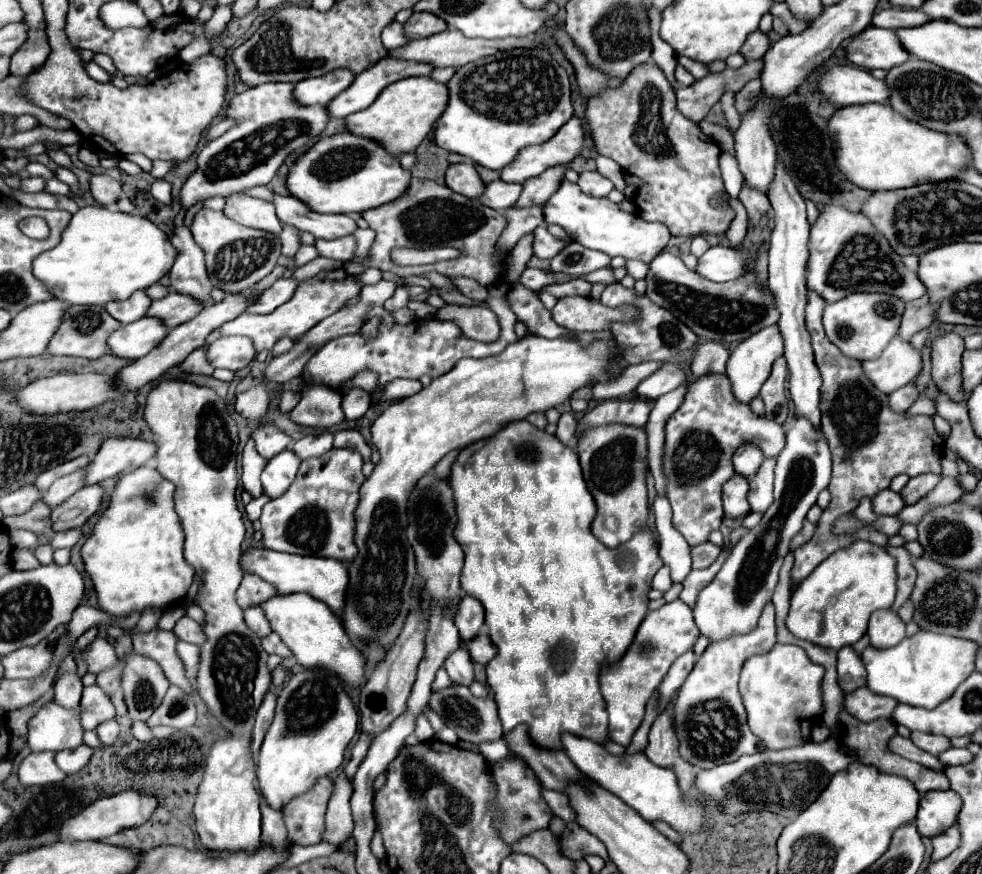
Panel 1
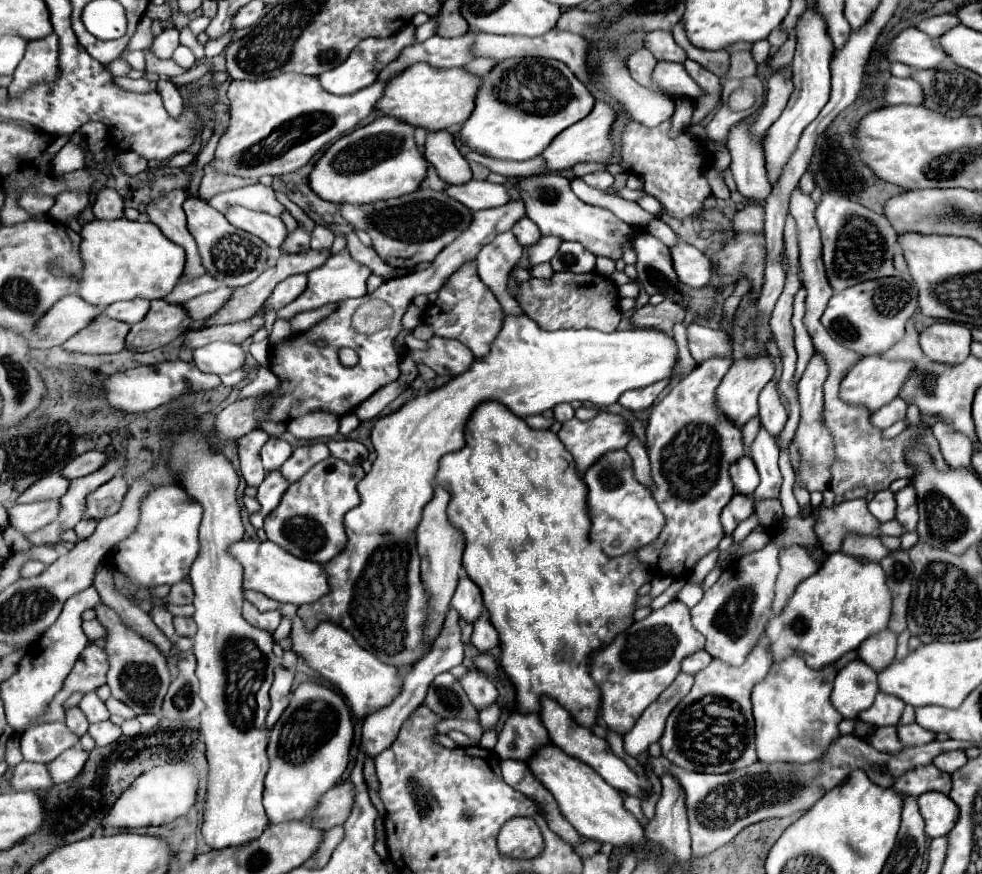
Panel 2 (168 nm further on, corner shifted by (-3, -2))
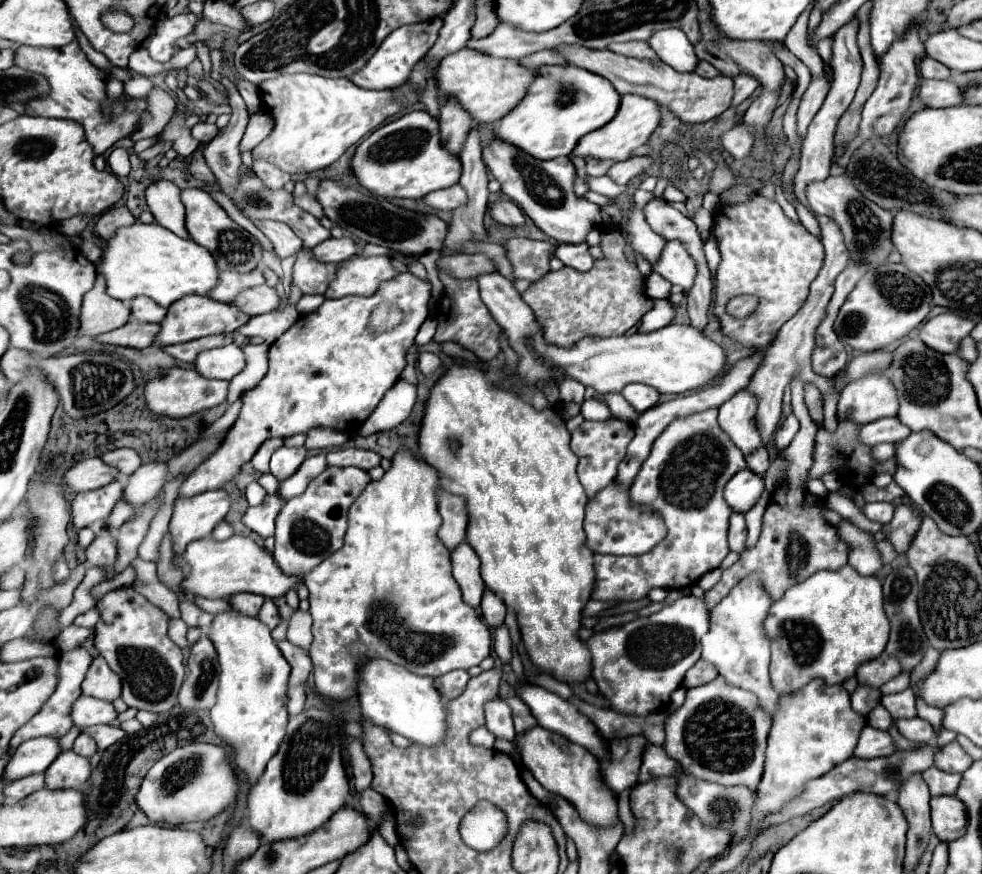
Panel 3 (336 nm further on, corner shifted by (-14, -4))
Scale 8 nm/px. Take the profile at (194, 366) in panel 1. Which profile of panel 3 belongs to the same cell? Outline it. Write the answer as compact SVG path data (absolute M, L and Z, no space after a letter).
M170 368L162 376L146 382L146 404L152 412L170 416L170 418L186 418L196 412L214 408L222 402L226 402L228 396L228 382L226 380L208 380L200 376L196 370L186 368Z

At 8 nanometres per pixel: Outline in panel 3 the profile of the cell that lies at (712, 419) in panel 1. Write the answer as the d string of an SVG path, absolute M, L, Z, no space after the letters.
M710 408L686 418L678 418L670 422L664 432L654 440L650 456L644 460L638 476L634 478L630 486L630 502L636 506L646 506L662 516L662 522L666 524L666 538L658 542L650 552L640 556L594 556L594 570L596 580L592 588L592 600L602 602L632 602L642 600L648 596L652 588L672 588L680 590L686 586L692 586L702 578L706 572L718 568L722 560L726 558L728 550L728 520L730 520L730 508L726 508L726 500L722 496L726 482L742 468L746 468L744 454L732 444L732 440L722 432L722 428L716 422L718 410Z

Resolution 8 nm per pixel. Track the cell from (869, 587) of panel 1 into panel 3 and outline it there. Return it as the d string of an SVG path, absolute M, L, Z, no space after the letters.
M852 566L840 570L816 572L808 580L788 588L782 600L770 606L770 612L764 620L764 630L770 640L772 662L770 678L778 694L794 694L802 690L810 680L822 678L826 684L842 684L844 680L856 676L856 668L862 662L878 658L886 648L886 636L890 632L890 622L886 620L882 608L882 584L874 576L860 576Z

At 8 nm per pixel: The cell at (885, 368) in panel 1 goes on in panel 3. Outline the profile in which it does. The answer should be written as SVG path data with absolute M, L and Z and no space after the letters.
M866 374L848 384L838 400L838 416L854 424L868 424L878 418L896 416L898 398L886 374Z

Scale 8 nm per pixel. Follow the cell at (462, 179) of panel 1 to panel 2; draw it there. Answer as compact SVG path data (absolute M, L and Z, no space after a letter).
M443 130L427 134L423 154L427 162L435 166L439 178L447 184L463 184L473 178L467 160L459 154L453 144L453 136Z

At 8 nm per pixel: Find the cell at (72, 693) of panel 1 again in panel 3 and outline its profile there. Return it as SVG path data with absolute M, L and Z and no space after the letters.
M80 734L80 736L76 738L76 742L74 742L74 752L80 754L80 756L84 756L84 758L92 758L92 756L96 754L96 750L98 750L98 746L96 746L94 740L92 740L90 736L86 736L86 734Z

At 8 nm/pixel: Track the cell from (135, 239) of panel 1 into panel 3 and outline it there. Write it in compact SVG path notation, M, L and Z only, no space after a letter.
M134 222L128 228L120 228L114 238L106 242L104 254L98 262L100 272L106 278L106 292L122 302L136 296L150 296L164 308L174 304L186 294L208 294L218 284L216 260L192 240L180 238L160 224Z

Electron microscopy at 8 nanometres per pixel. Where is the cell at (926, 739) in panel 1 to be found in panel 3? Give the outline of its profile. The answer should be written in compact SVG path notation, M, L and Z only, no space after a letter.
M918 716L910 718L910 720L898 720L896 728L904 738L908 738L912 742L928 742L934 738L934 728Z

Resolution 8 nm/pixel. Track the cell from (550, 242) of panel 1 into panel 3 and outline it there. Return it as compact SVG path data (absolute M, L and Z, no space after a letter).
M496 200L488 204L488 214L506 226L524 226L524 214L512 200Z

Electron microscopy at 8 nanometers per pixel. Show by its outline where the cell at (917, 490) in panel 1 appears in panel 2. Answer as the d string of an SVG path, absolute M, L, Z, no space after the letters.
M905 486L895 494L897 500L897 520L911 532L917 524L917 494L913 486Z

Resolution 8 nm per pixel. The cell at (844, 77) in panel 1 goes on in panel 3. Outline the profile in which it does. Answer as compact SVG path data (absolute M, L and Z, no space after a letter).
M924 80L918 98L930 108L950 108L964 102L962 90L952 80Z

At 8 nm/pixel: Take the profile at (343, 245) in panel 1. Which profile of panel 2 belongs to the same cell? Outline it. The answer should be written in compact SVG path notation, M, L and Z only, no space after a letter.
M315 226L311 234L311 248L313 250L331 250L333 246L333 232L325 226Z

